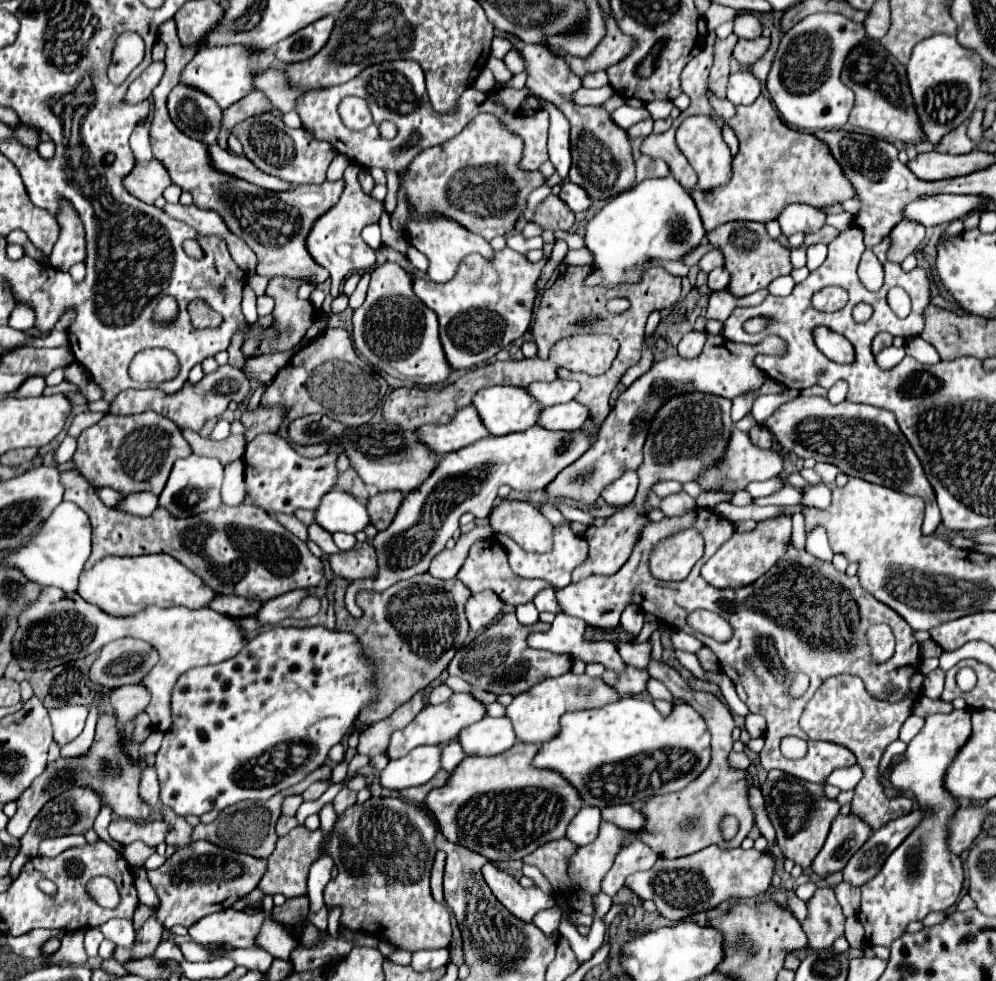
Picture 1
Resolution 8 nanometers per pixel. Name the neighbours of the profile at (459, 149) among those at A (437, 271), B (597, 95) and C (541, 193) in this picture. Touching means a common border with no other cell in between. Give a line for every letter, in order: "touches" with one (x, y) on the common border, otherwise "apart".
A: touches (457, 224)
B: apart
C: touches (528, 196)

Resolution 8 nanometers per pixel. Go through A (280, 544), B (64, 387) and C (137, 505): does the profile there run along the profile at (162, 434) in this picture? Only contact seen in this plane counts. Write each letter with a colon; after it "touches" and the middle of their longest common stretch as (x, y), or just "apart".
A: touches (84, 477)
B: apart
C: touches (142, 492)

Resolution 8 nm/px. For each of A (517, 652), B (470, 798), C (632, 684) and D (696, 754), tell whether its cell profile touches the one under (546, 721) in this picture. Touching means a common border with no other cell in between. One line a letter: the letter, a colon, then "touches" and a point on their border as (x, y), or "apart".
A: touches (541, 681)
B: touches (528, 743)
C: touches (611, 686)
D: touches (578, 710)

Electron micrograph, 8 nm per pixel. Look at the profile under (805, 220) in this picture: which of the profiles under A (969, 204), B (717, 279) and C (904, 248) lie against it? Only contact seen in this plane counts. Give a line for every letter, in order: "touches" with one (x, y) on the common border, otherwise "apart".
A: apart
B: apart
C: apart

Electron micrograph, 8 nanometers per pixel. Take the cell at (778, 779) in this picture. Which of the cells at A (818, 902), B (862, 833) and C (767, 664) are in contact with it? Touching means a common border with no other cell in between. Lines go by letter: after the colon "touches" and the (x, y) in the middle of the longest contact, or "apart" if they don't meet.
A: apart
B: touches (824, 842)
C: touches (795, 776)

